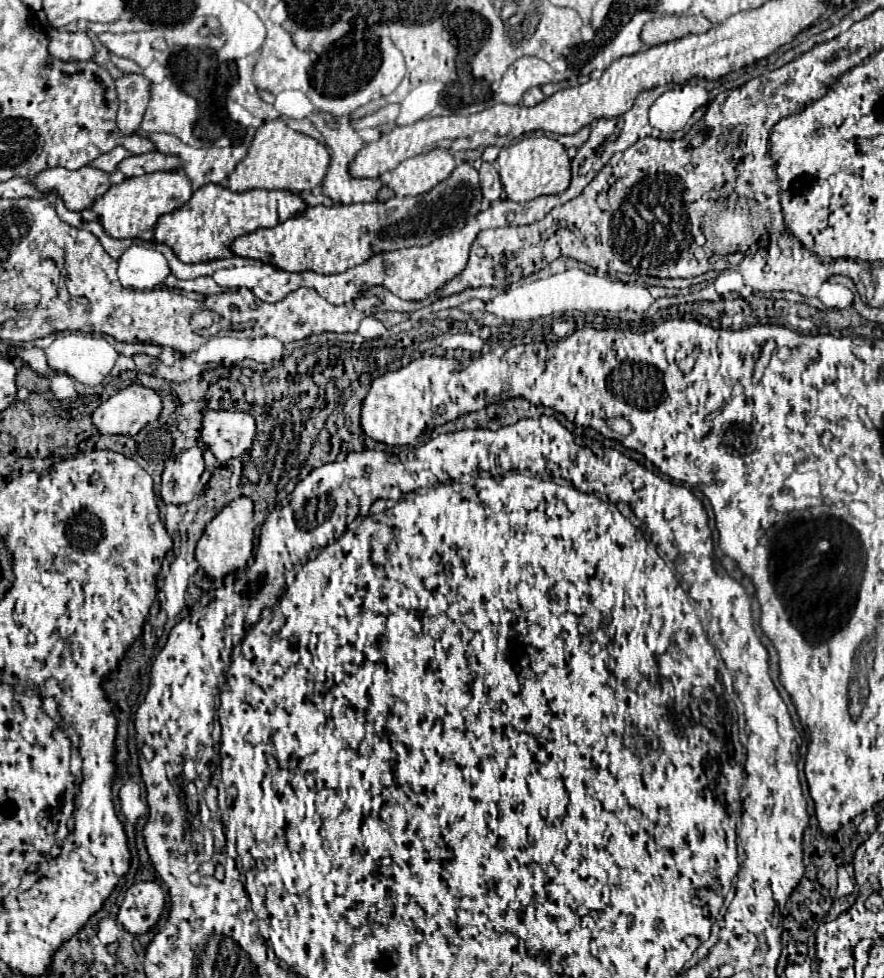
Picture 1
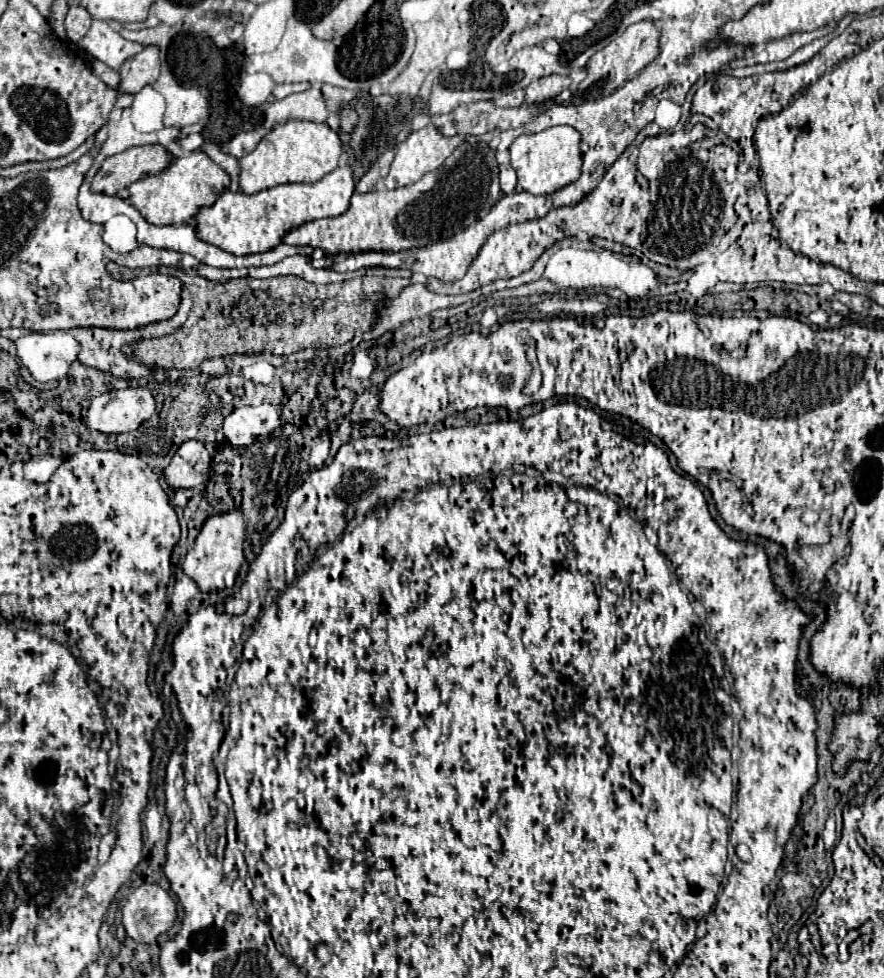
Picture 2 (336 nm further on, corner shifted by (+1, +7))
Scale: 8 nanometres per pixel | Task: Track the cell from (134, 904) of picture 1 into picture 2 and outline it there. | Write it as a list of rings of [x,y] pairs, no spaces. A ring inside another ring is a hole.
[[[143,883],[129,895],[123,911],[127,935],[137,943],[155,943],[177,919],[177,905],[171,895],[155,883]]]

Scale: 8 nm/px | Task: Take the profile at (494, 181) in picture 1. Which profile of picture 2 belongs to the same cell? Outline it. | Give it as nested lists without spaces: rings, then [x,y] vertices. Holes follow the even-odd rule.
[[[501,165],[499,169],[501,169],[501,173],[499,173],[499,177],[501,177],[501,191],[503,193],[513,193],[515,187],[517,187],[515,169],[511,165]]]

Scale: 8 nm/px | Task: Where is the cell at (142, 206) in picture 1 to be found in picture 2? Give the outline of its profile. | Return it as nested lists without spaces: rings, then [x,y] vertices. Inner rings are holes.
[[[195,151],[187,157],[173,159],[165,171],[157,175],[149,175],[129,185],[129,191],[131,191],[129,199],[133,207],[149,223],[173,225],[173,223],[185,223],[187,219],[195,217],[201,207],[213,205],[227,187],[229,187],[229,175],[217,163],[213,163],[207,153]]]

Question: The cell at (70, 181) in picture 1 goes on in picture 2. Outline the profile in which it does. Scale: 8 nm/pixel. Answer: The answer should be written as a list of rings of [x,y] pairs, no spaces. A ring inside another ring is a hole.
[[[163,145],[129,147],[123,153],[107,157],[103,161],[91,183],[91,189],[105,195],[117,195],[119,189],[125,189],[147,175],[161,173],[171,163],[171,159],[173,155]]]

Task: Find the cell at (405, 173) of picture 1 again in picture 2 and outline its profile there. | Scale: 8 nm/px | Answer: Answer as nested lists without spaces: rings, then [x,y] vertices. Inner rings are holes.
[[[435,125],[411,133],[395,153],[391,171],[385,177],[385,187],[397,189],[419,181],[425,173],[441,167],[459,143],[459,137],[445,137]]]

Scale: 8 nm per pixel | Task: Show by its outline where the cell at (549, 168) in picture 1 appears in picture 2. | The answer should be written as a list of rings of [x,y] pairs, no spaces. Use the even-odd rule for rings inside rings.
[[[569,125],[549,127],[533,135],[519,135],[509,147],[509,151],[511,151],[511,165],[517,171],[521,189],[533,195],[551,195],[563,189],[565,185],[577,181],[581,175],[581,163],[583,163],[579,143],[581,143],[579,131]]]

